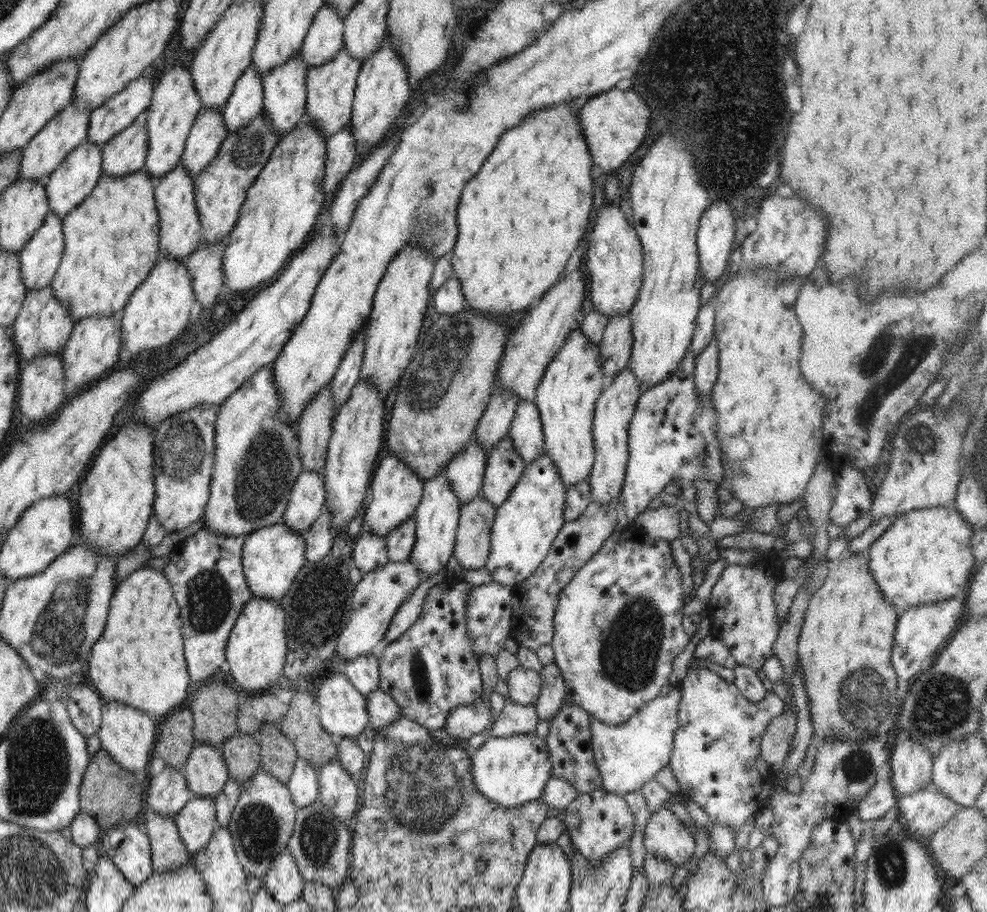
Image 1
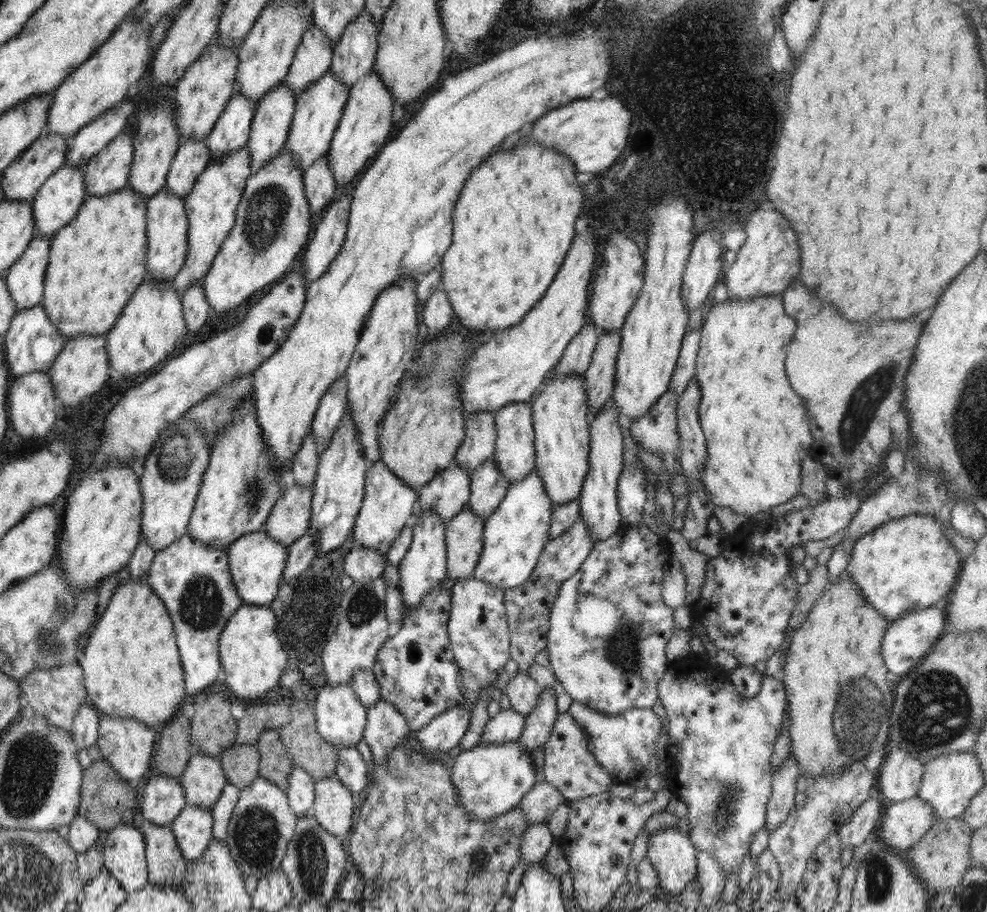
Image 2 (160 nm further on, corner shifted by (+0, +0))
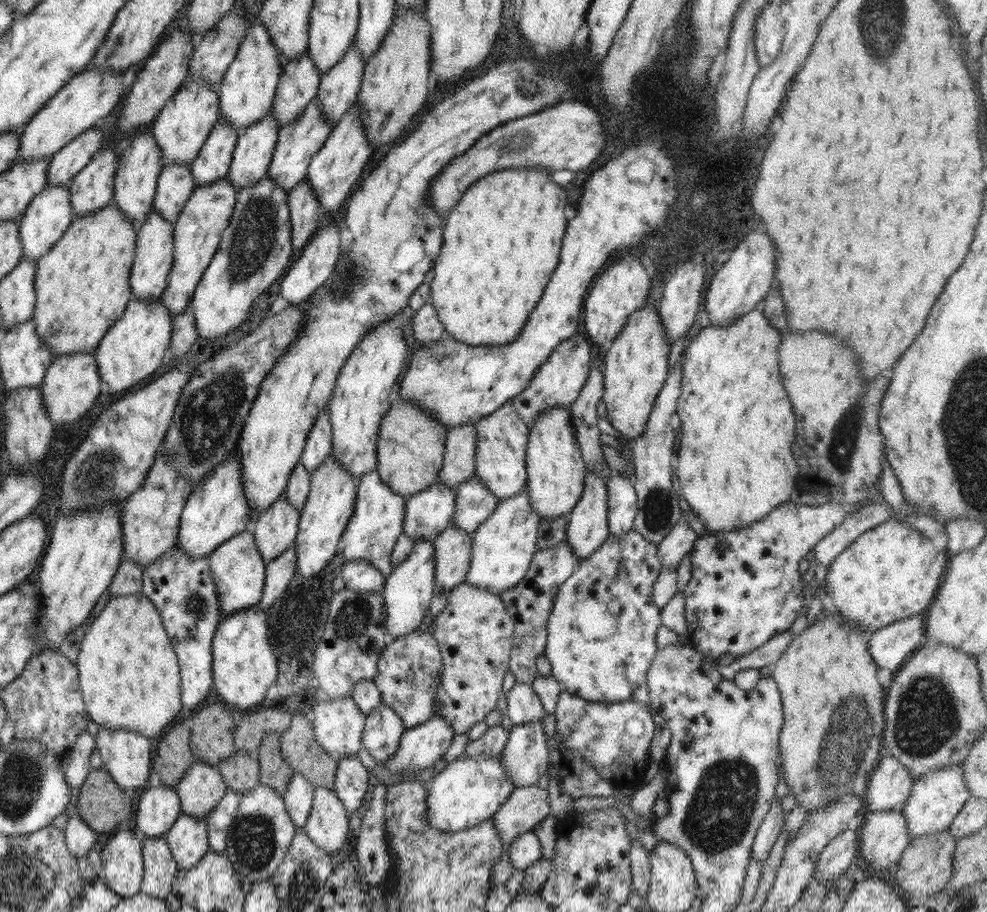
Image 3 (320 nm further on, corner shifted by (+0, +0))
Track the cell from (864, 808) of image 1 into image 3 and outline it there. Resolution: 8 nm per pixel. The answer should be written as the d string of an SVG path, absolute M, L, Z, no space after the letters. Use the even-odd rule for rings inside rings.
M846 829L832 839L820 853L815 866L815 878L819 882L834 881L850 864L856 862L859 854L857 831Z

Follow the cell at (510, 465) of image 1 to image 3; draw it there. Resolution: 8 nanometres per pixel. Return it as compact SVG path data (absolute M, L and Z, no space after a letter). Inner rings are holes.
M475 475L457 486L455 499L453 524L468 534L472 534L496 510L500 501Z

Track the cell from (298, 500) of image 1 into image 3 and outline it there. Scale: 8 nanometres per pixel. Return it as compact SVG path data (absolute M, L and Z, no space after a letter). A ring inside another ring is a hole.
M283 494L256 517L251 531L264 562L278 558L296 543L300 515L301 511L292 506Z

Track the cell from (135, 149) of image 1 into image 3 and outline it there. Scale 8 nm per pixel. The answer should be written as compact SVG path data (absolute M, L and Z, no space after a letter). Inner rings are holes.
M102 149L71 180L68 187L74 216L94 214L112 203L117 164L116 153L112 149Z

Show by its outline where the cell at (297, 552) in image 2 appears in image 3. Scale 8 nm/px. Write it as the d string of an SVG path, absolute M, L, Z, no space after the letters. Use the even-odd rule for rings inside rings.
M295 545L285 550L278 558L266 563L264 590L257 604L257 607L266 610L271 604L276 602L276 598L280 598L282 593L288 588L290 579L297 572L297 564L295 564Z

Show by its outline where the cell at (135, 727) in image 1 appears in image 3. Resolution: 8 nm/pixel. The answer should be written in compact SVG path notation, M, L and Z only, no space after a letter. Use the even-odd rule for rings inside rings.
M100 729L96 735L95 749L99 751L103 760L103 768L106 769L114 783L122 790L129 793L140 789L146 785L150 774L150 768L153 765L154 741L138 732L123 730Z

